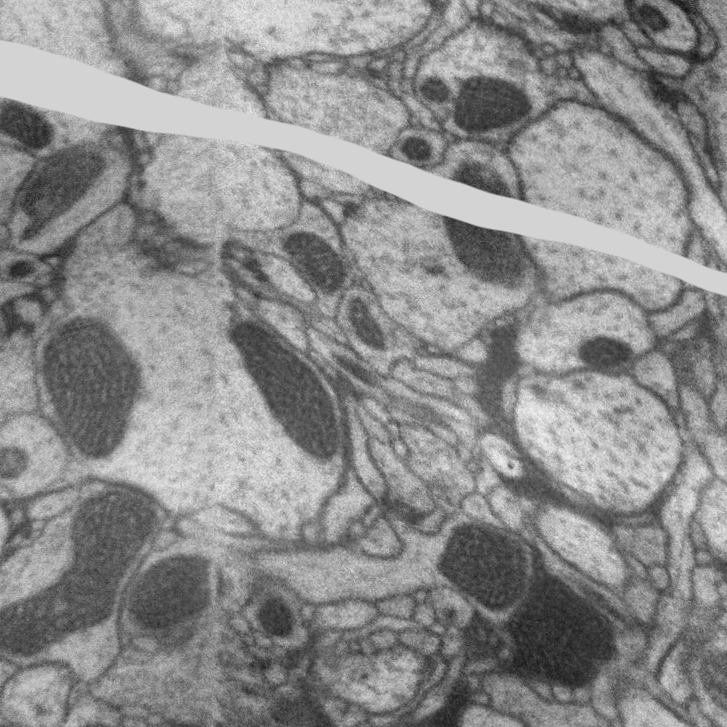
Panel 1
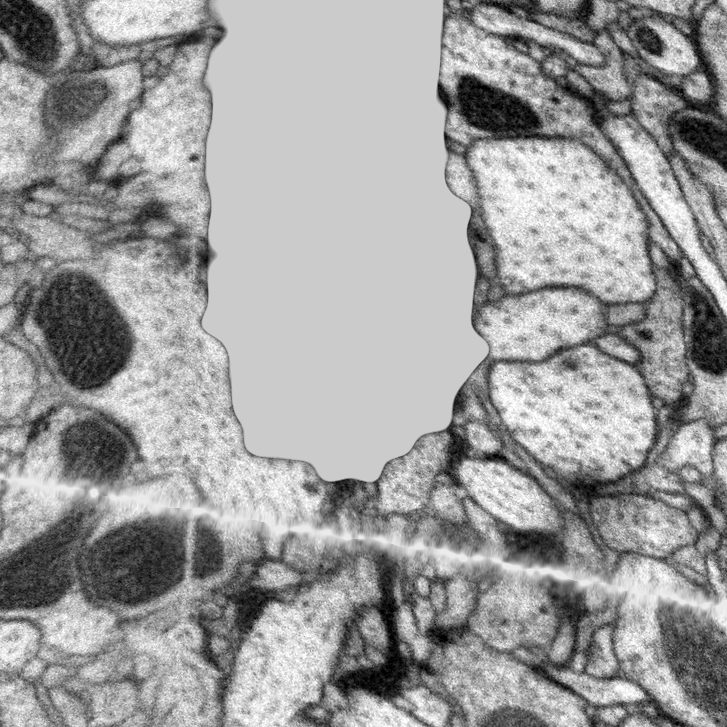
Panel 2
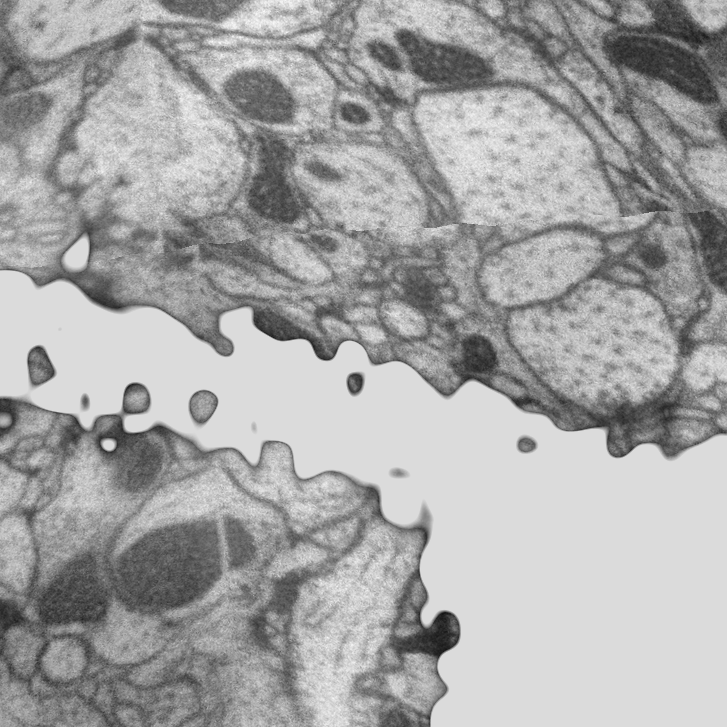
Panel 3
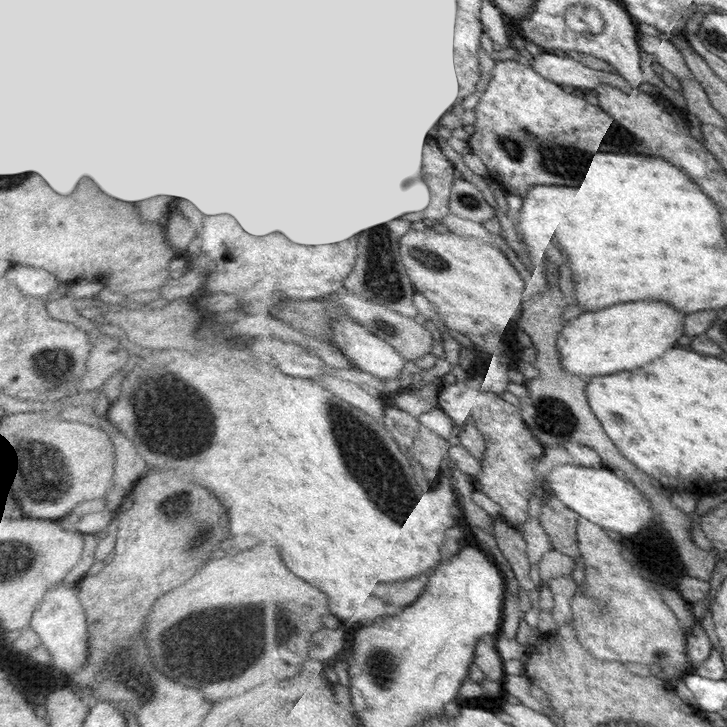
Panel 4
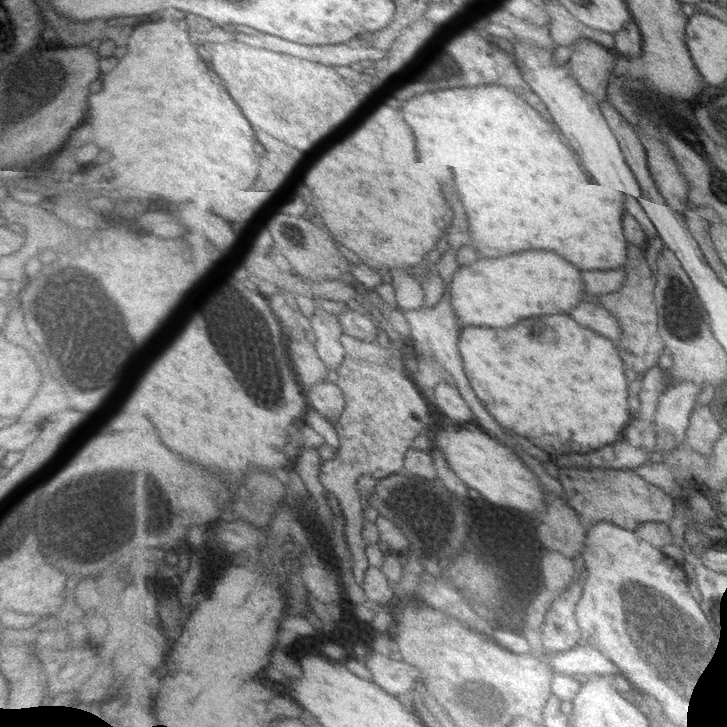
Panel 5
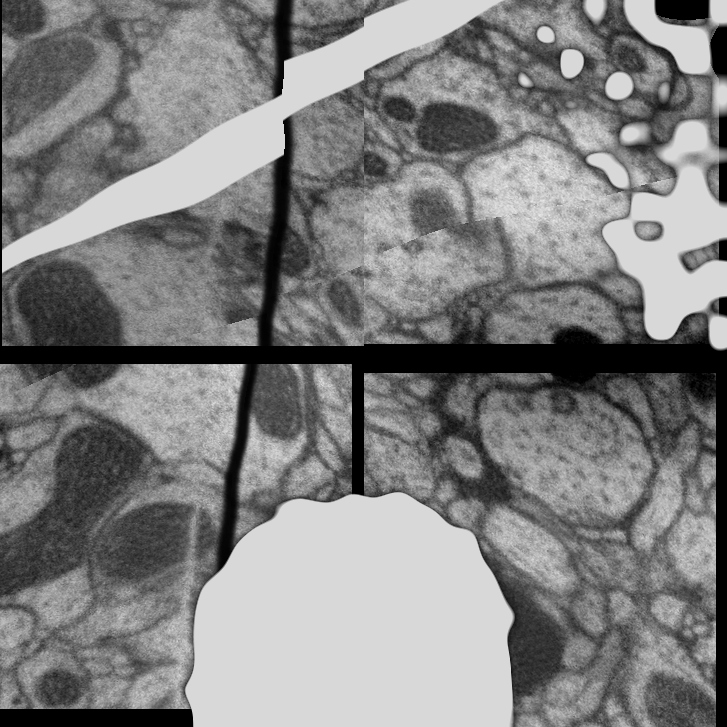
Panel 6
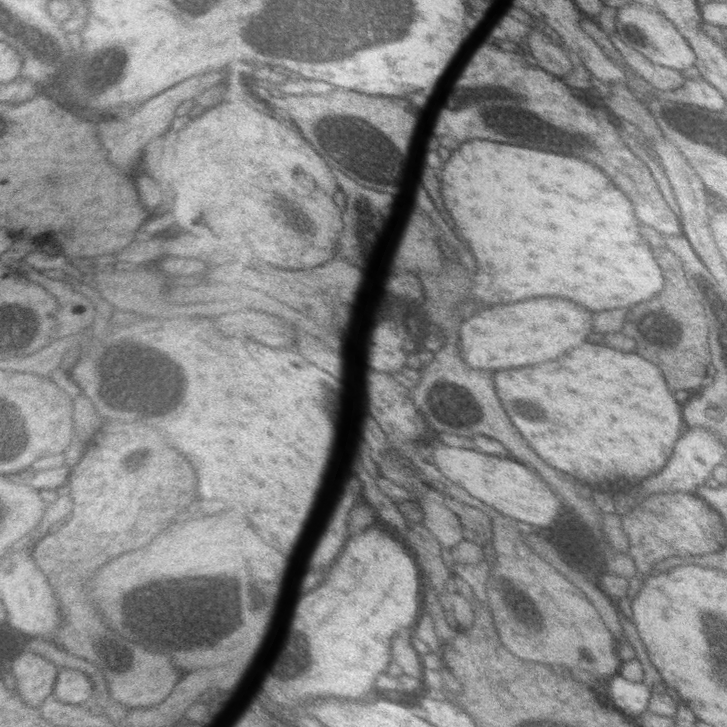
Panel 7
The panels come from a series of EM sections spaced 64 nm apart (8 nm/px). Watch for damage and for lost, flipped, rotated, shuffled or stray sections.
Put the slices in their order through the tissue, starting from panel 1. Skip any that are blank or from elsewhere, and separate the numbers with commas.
1, 6, 5, 2, 3, 4, 7

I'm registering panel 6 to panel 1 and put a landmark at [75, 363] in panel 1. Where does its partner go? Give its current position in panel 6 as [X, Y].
[49, 300]

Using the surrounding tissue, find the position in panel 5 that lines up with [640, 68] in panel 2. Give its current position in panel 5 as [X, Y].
[572, 24]

